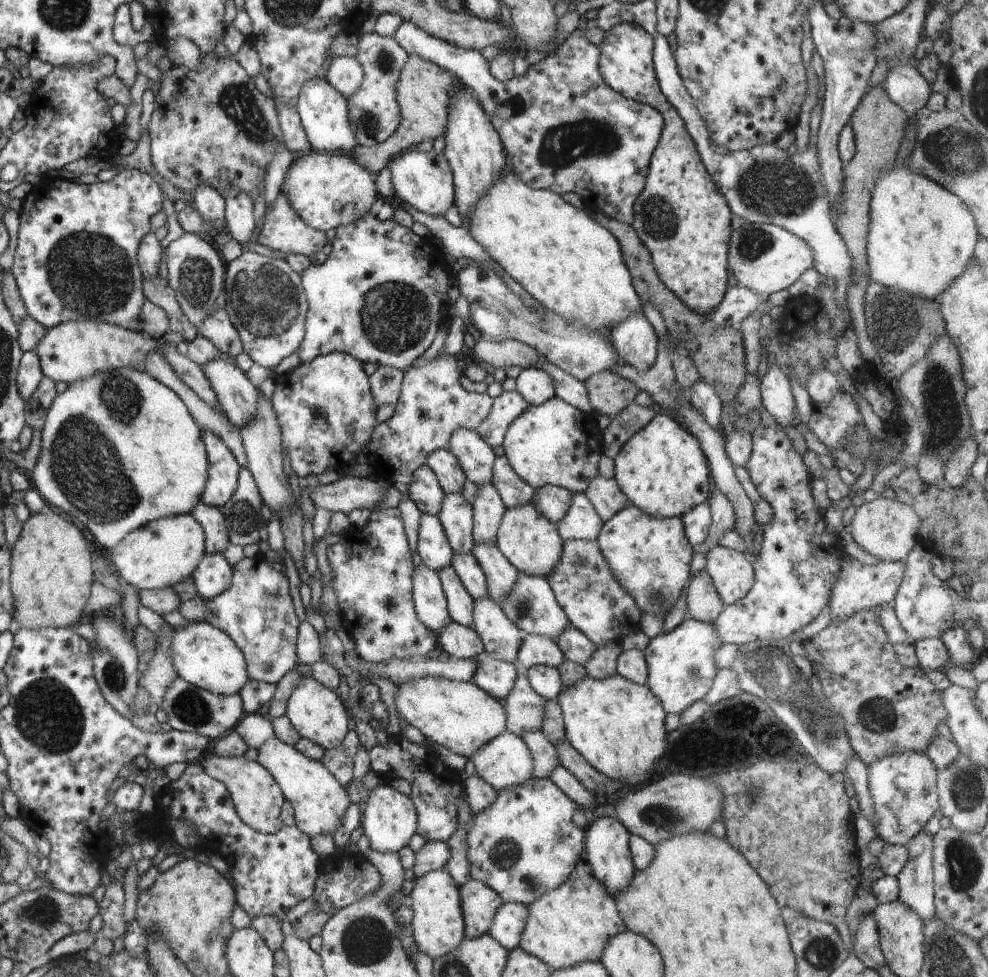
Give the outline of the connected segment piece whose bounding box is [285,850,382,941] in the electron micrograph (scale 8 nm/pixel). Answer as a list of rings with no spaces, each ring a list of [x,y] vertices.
[[[341,850],[339,854],[332,854],[321,861],[318,878],[316,879],[314,896],[310,900],[303,900],[295,904],[290,912],[286,912],[285,920],[290,922],[293,934],[302,940],[309,941],[312,936],[318,936],[318,930],[322,926],[300,926],[301,917],[314,912],[324,912],[328,916],[335,915],[342,908],[360,900],[366,894],[372,894],[378,884],[382,884],[382,878],[378,869],[361,853],[348,853]]]

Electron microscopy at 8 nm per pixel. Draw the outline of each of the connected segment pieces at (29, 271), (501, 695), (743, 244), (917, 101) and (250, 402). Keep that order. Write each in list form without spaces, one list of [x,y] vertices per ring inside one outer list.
[[[130,169],[119,171],[109,181],[94,182],[90,186],[82,186],[76,181],[63,178],[56,178],[54,182],[50,182],[42,188],[36,185],[33,186],[30,193],[22,200],[23,203],[19,212],[18,243],[11,269],[16,286],[24,301],[27,315],[42,324],[46,330],[56,328],[58,324],[64,324],[68,321],[90,322],[90,320],[96,319],[98,322],[109,322],[133,331],[140,331],[140,324],[142,324],[141,311],[146,298],[144,280],[137,258],[138,247],[142,242],[142,238],[151,231],[150,218],[162,209],[162,199],[161,188],[148,173]]]
[[[485,650],[477,654],[476,672],[471,681],[495,699],[504,699],[510,694],[516,677],[514,664],[498,660]]]
[[[746,222],[744,225],[731,232],[728,248],[728,266],[733,272],[738,285],[756,292],[763,299],[766,299],[770,294],[779,292],[788,288],[793,282],[796,282],[808,268],[814,266],[814,252],[810,250],[811,246],[801,238],[786,232],[784,228],[778,228],[773,224],[760,224]]]
[[[912,65],[896,66],[888,70],[881,85],[890,100],[903,108],[908,116],[924,108],[932,93],[929,82]]]
[[[214,359],[200,367],[216,393],[221,411],[242,430],[258,412],[259,390],[237,365],[226,360]]]

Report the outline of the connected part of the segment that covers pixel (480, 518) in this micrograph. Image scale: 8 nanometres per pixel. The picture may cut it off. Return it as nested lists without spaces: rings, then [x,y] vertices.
[[[493,483],[479,487],[473,505],[473,539],[475,544],[496,545],[496,533],[507,508]]]

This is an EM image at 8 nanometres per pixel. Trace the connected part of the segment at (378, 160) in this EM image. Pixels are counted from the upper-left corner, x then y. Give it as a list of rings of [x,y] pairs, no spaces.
[[[409,56],[402,72],[400,72],[396,87],[398,106],[401,110],[400,126],[383,143],[378,143],[373,147],[357,145],[348,153],[362,168],[376,174],[383,167],[389,165],[395,157],[402,156],[402,153],[415,148],[420,142],[424,140],[435,141],[438,136],[446,136],[450,96],[464,88],[465,85],[451,72],[440,68],[433,62],[422,60],[419,56]]]

